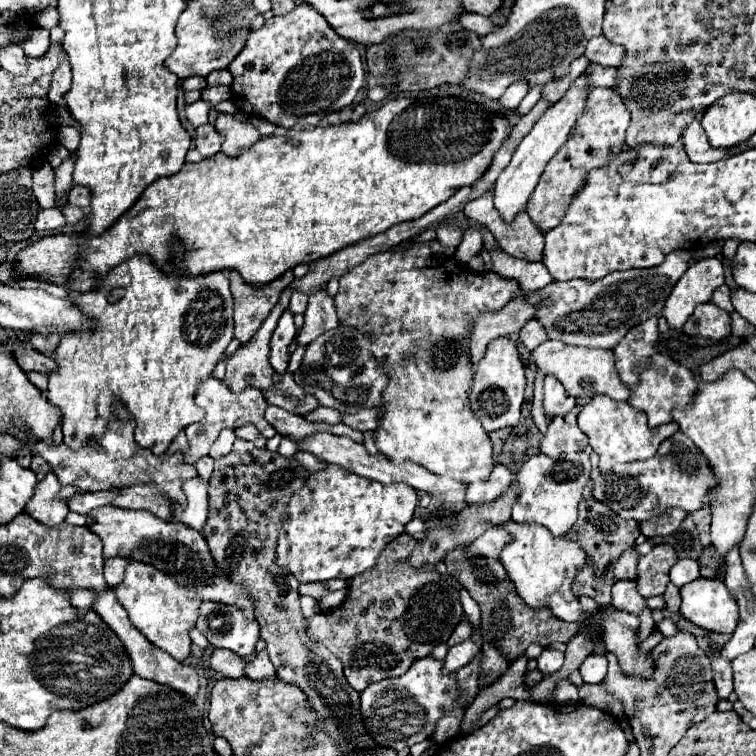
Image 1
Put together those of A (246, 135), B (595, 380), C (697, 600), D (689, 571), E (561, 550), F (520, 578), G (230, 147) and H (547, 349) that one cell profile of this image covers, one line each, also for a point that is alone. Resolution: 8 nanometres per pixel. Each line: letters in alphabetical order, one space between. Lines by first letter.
A G
B H
C
D
E F

